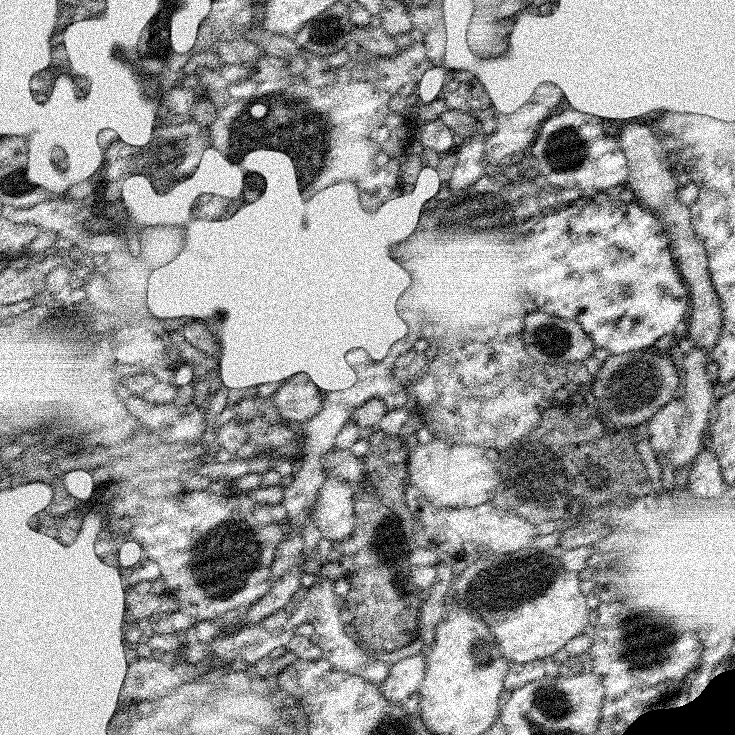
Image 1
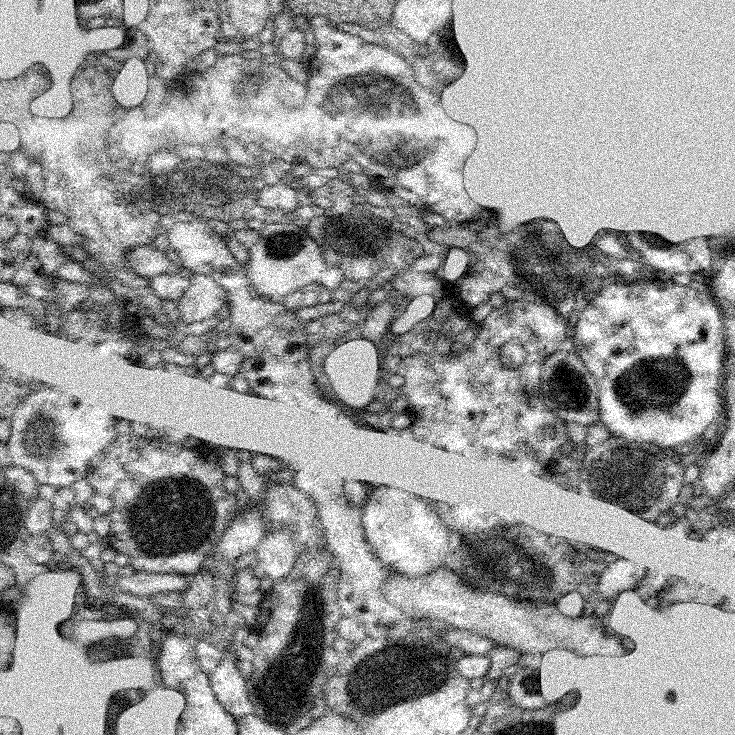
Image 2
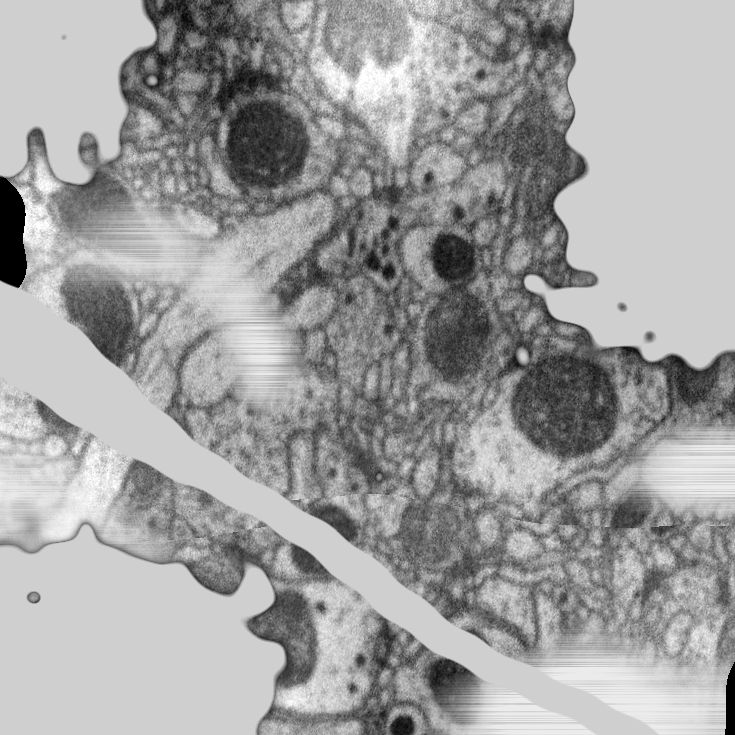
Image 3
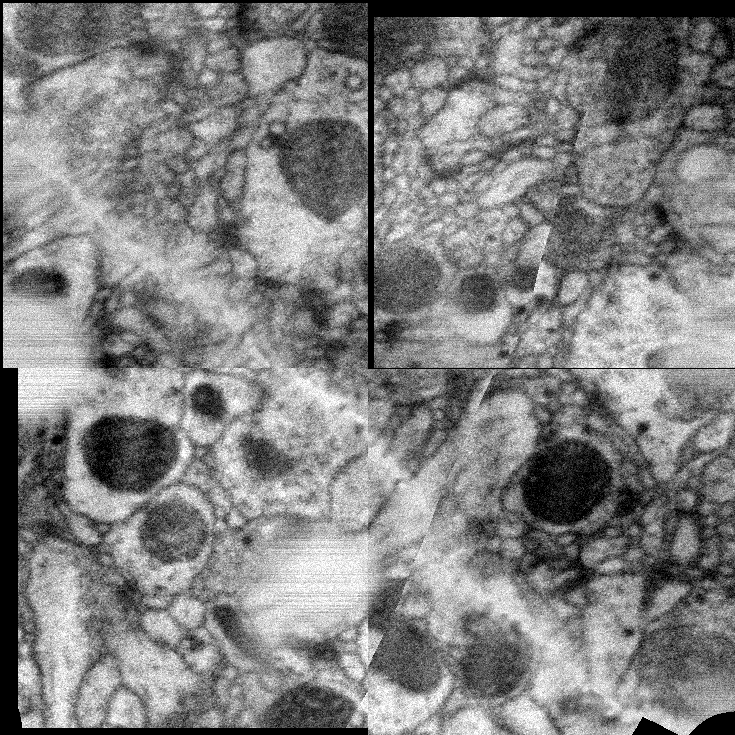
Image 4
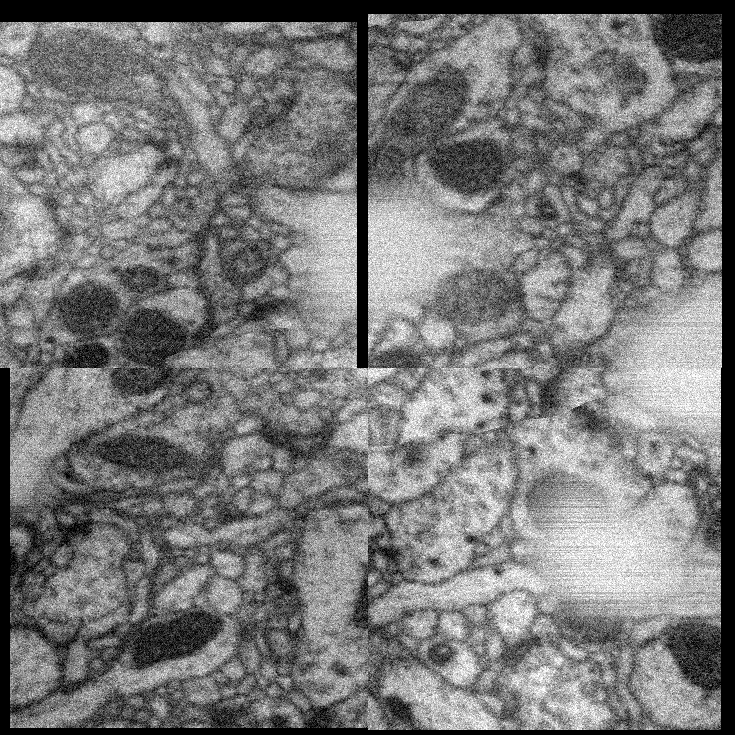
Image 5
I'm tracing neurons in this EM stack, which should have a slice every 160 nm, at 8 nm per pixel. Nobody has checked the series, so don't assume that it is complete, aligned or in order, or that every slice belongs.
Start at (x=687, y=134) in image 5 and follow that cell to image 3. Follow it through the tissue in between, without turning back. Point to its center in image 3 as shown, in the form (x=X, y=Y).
(x=295, y=14)

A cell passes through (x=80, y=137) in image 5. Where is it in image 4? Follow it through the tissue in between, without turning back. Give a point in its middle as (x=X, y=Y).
(x=428, y=74)

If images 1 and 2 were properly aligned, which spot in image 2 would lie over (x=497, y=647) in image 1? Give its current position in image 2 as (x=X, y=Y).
(x=368, y=727)

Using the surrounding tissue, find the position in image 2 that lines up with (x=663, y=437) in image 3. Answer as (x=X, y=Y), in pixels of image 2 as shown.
(x=385, y=35)

